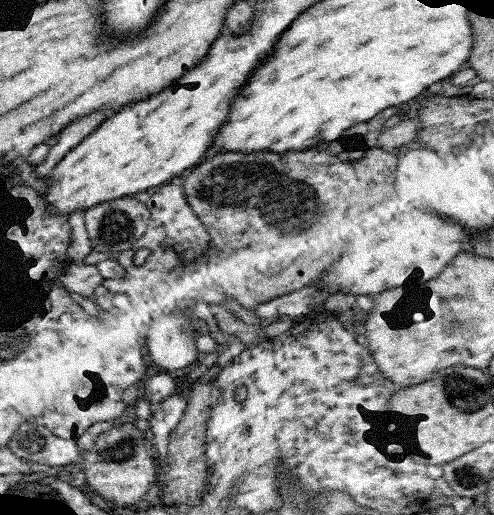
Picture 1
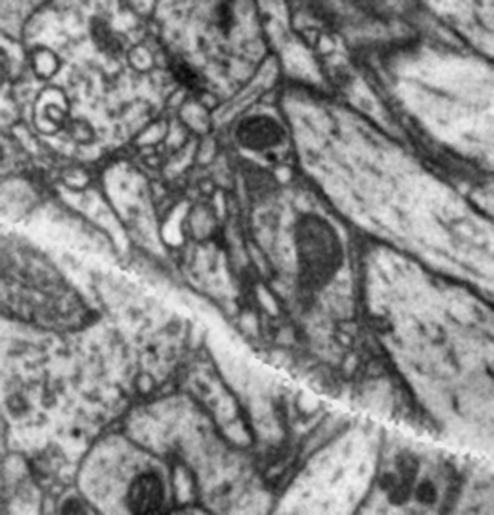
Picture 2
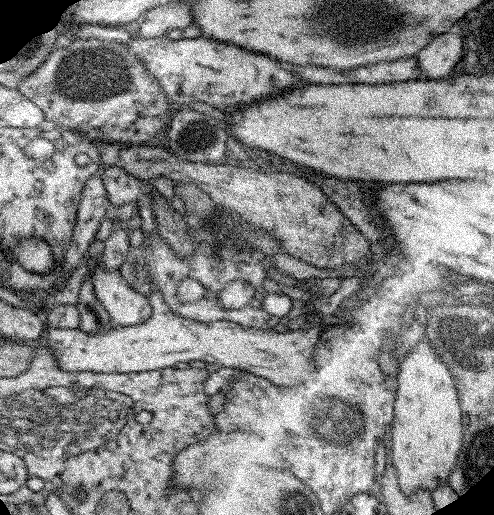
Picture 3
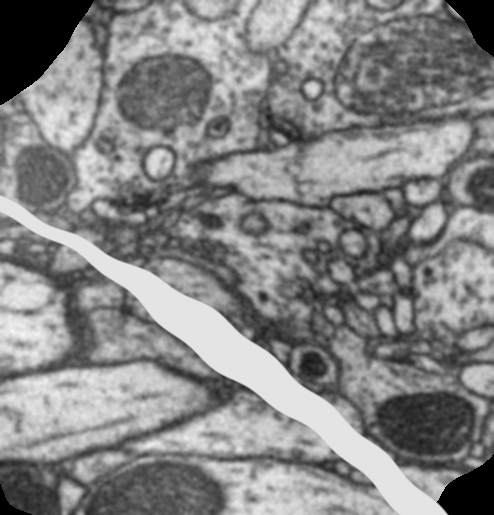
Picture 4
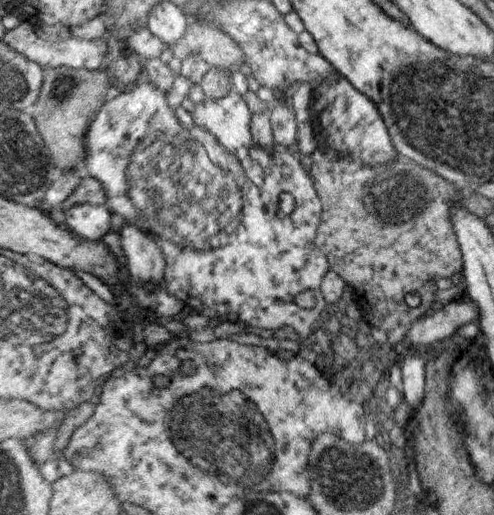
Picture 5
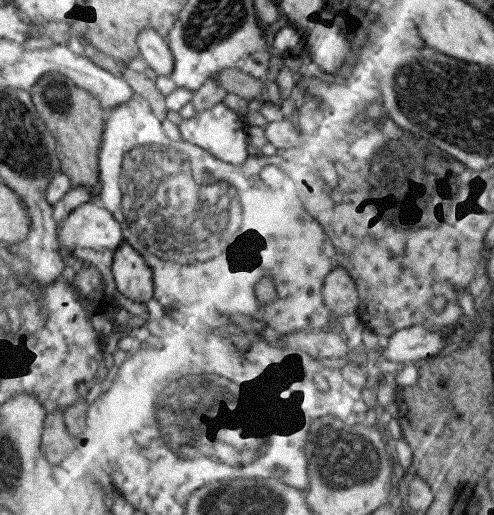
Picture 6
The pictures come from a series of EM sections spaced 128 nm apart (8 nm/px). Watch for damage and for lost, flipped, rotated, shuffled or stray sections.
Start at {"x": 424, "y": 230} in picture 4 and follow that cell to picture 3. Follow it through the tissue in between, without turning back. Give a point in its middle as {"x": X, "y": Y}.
{"x": 95, "y": 206}

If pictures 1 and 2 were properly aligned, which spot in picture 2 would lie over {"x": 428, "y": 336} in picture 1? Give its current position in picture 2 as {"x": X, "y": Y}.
{"x": 198, "y": 441}

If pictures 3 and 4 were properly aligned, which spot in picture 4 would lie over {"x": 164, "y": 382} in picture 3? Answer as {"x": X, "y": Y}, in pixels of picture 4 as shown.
{"x": 305, "y": 128}

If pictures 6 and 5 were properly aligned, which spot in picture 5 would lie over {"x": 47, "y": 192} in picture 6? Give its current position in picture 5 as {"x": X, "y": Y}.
{"x": 30, "y": 203}

